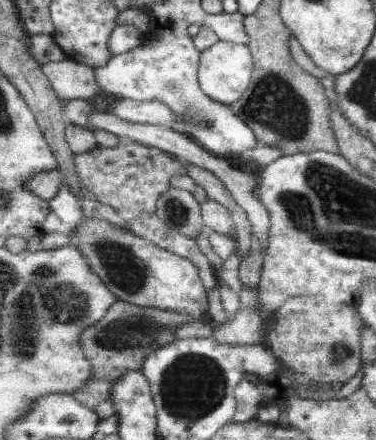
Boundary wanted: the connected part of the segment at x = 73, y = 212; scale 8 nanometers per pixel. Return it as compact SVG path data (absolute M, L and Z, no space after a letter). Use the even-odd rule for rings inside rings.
M62 182L58 193L48 201L48 204L51 211L61 220L61 230L67 235L73 232L77 224L81 224L84 216L81 203L68 184Z

